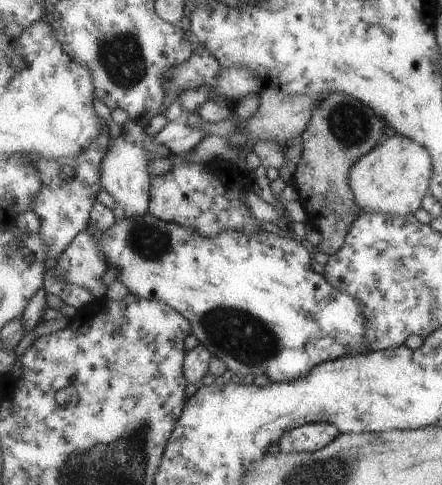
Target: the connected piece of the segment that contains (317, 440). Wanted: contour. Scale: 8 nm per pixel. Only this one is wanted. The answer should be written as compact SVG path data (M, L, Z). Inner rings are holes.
M306 423L286 431L278 442L279 450L287 453L317 451L335 441L340 433L334 423Z

